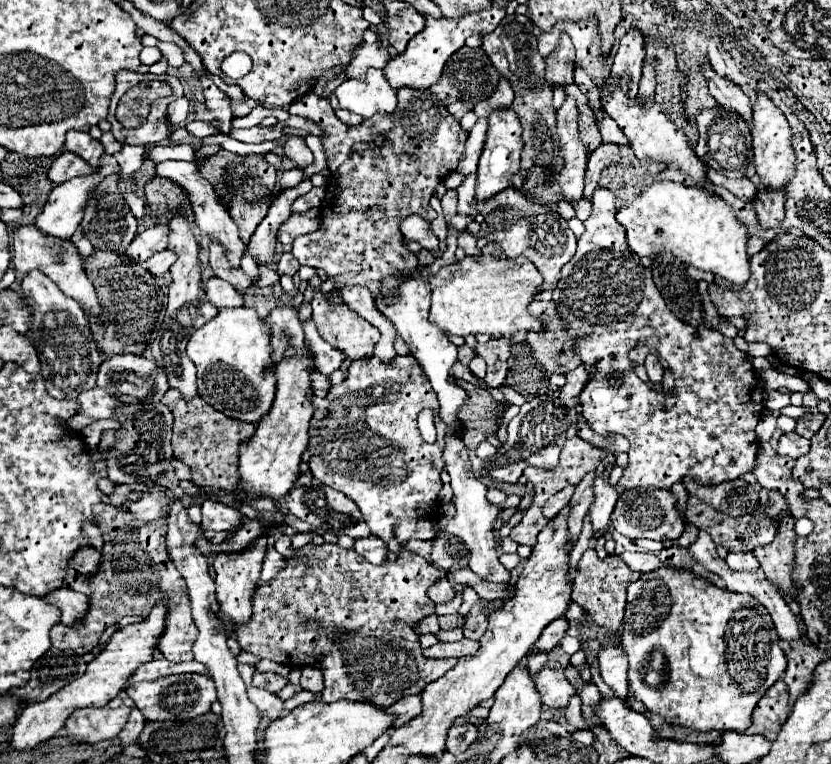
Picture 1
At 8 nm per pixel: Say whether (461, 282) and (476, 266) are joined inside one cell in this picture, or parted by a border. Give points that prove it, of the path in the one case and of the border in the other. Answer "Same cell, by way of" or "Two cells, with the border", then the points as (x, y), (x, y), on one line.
Same cell, by way of (471, 276)

